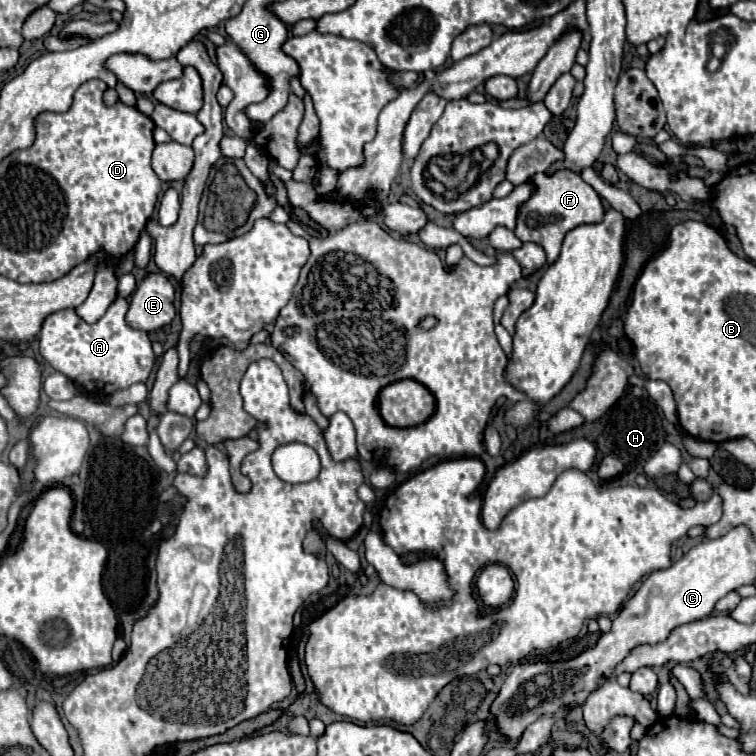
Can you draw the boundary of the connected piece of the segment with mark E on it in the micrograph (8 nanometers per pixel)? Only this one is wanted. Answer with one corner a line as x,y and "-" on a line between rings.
164,273
148,275
134,291
126,313
132,329
156,331
176,317
176,289

